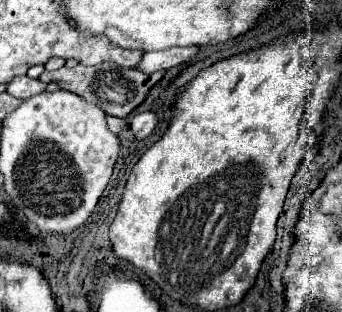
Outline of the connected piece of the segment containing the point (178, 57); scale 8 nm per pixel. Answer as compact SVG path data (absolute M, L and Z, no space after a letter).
M172 47L172 49L164 49L164 51L144 53L138 69L142 73L170 69L170 67L176 67L180 63L188 63L192 57L196 57L196 53L198 53L198 47Z

